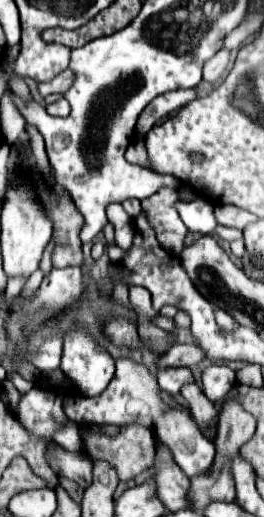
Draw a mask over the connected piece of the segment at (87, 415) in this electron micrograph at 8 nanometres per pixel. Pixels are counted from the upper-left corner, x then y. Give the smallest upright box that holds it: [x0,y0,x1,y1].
[68,358,216,478]

